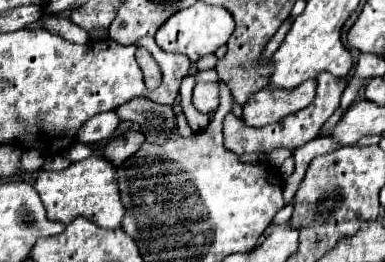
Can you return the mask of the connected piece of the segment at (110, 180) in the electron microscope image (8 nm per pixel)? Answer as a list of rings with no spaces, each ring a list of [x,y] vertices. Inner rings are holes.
[[[98,155],[72,163],[64,171],[40,171],[34,189],[40,193],[40,199],[48,211],[48,219],[64,225],[72,223],[76,217],[86,217],[100,227],[114,229],[120,227],[126,213],[120,201],[116,169],[110,161],[106,161],[104,157],[100,159]]]

